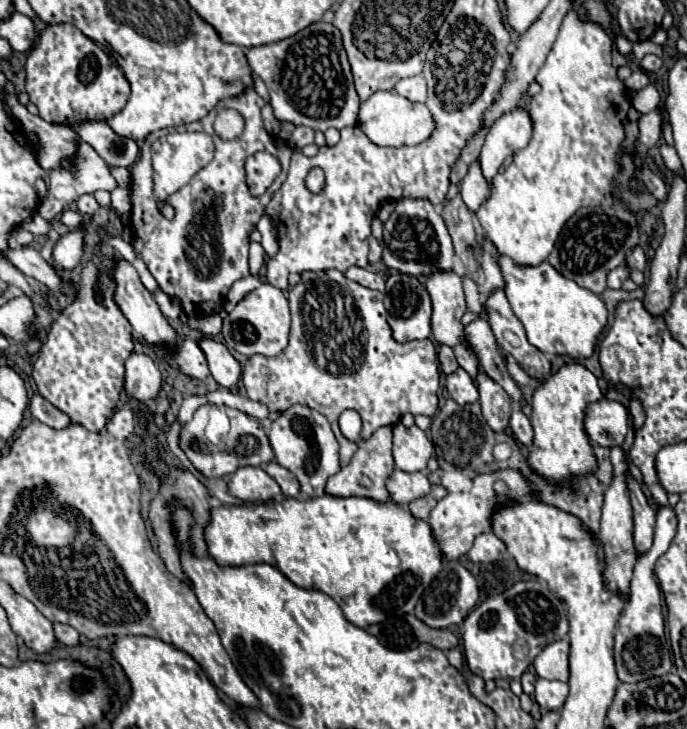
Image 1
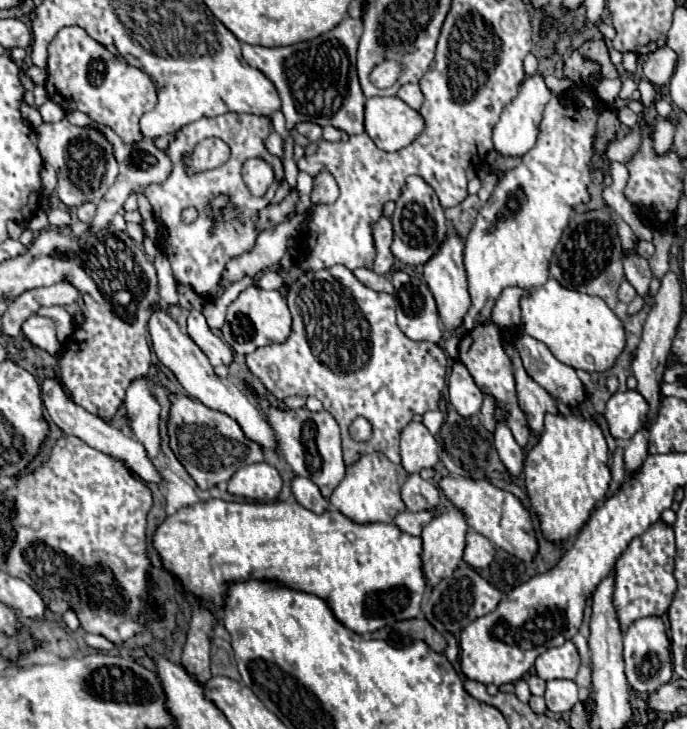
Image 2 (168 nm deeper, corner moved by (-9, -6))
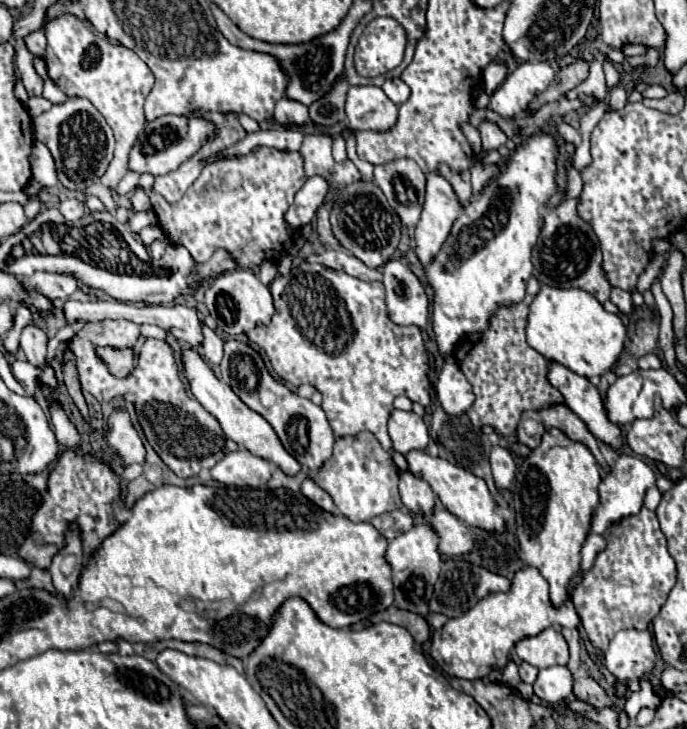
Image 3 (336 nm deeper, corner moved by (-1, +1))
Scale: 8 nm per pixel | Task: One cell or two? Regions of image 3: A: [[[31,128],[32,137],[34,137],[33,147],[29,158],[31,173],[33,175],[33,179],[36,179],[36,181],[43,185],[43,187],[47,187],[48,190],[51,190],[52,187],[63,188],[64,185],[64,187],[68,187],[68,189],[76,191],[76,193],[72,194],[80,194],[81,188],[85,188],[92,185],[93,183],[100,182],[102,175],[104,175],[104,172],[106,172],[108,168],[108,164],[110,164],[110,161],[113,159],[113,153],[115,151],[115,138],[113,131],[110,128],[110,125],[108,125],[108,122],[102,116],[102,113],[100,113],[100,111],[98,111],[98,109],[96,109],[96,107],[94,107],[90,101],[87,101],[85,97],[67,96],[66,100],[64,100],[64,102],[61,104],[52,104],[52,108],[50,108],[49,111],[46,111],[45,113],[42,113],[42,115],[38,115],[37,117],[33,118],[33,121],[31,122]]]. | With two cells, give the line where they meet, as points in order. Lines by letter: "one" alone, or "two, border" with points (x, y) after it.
A: two, border (34, 139), (41, 141), (49, 150), (54, 161), (54, 168), (60, 186)

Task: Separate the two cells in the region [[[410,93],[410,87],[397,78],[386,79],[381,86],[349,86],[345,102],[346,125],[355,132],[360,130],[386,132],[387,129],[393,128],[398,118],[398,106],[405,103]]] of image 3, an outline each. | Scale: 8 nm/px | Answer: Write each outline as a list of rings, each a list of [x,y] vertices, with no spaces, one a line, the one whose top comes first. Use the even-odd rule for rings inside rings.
[[[391,78],[386,79],[381,85],[382,91],[386,93],[390,101],[393,101],[396,106],[402,105],[410,97],[410,87],[401,81],[401,79]]]
[[[349,86],[345,102],[346,125],[352,131],[386,132],[398,118],[398,106],[390,101],[381,86]]]

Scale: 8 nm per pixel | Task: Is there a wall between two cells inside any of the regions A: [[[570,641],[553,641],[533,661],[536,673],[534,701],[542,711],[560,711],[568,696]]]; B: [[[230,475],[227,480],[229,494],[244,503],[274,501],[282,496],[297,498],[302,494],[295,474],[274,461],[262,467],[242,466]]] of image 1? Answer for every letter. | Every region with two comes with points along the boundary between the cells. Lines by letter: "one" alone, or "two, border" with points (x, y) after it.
A: two, border (537, 677), (559, 679), (567, 683)
B: two, border (262, 466), (274, 480), (283, 495)

